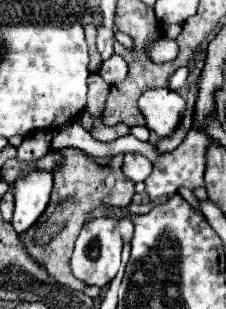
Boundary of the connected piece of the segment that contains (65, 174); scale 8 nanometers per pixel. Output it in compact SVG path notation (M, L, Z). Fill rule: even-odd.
M65 147L59 151L63 161L53 169L55 187L51 193L51 201L41 215L41 219L29 227L25 233L21 233L21 241L27 249L27 253L41 263L49 271L49 277L53 277L57 283L67 285L73 283L73 289L83 291L87 285L83 285L69 269L69 259L73 253L73 243L81 231L81 227L87 223L91 213L101 205L113 205L113 207L127 207L133 197L133 185L125 175L121 173L121 155L111 159L109 165L99 165L93 161L85 151L75 151L75 147Z

